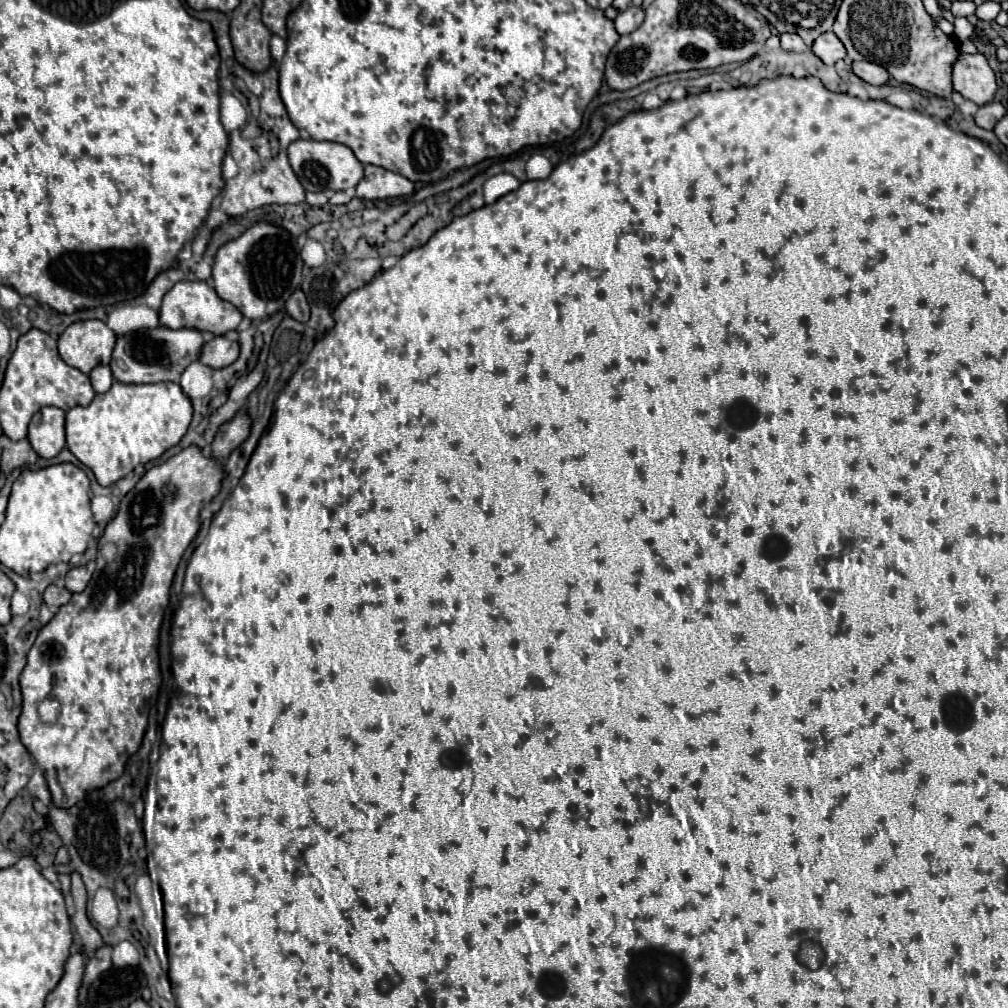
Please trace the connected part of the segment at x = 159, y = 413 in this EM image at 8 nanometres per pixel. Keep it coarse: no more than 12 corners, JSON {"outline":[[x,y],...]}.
{"outline":[[115,381],[66,412],[66,447],[109,487],[189,429],[177,383]]}

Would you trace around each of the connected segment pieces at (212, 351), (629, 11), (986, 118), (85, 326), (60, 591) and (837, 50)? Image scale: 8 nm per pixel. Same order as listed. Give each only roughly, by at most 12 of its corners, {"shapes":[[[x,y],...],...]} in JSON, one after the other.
{"shapes":[[[215,337],[203,345],[197,361],[223,369],[239,357],[235,337]],[[629,5],[615,19],[619,35],[635,31],[645,19],[643,7]],[[1001,103],[979,107],[975,121],[983,129],[993,129],[1007,115]],[[103,321],[69,325],[57,347],[89,373],[109,365],[117,335]],[[49,585],[43,599],[49,607],[71,601],[71,593],[61,585]],[[833,31],[819,35],[815,53],[825,65],[847,57]]]}

